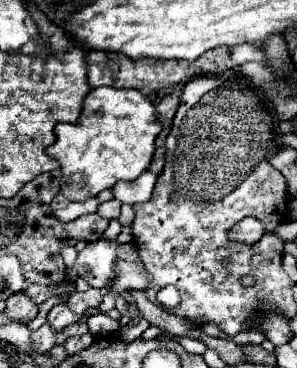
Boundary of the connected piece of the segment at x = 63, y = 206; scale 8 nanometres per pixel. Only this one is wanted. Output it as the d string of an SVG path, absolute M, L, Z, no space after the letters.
M58 194L52 202L50 202L50 208L54 212L56 218L64 220L64 222L70 222L70 220L76 220L78 216L82 214L92 214L96 212L100 206L98 198L88 198L84 202L72 202L68 200L64 194Z

